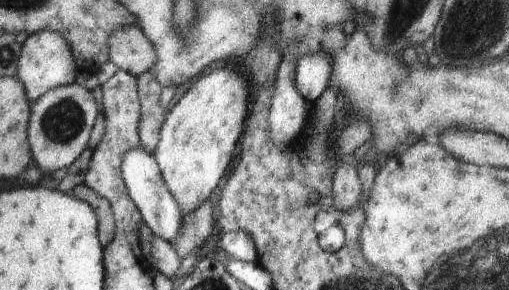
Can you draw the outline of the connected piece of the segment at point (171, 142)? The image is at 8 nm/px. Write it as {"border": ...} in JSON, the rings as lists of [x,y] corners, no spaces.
{"border":[[[226,65],[196,81],[168,109],[154,157],[183,215],[203,204],[224,177],[244,131],[251,99],[251,87],[240,75],[240,69],[230,69],[230,65]]]}

